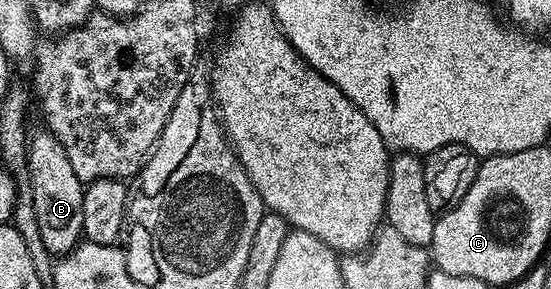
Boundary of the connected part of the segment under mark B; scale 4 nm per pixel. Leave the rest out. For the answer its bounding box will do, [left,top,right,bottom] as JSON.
[28,130,84,258]

